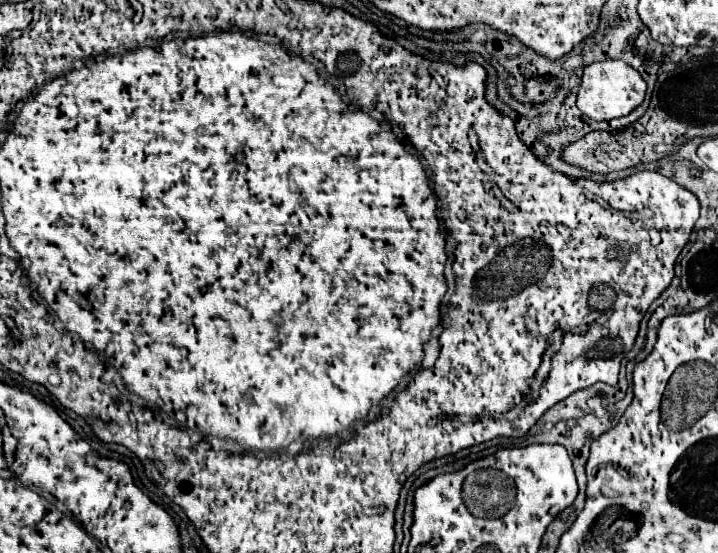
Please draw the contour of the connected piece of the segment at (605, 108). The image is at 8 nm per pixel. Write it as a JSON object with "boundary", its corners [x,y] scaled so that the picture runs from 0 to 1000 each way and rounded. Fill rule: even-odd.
{"boundary":[[[840,108],[840,112],[826,112],[815,119],[812,130],[812,148],[809,148],[809,170],[804,174],[804,195],[826,213],[826,217],[854,217],[873,210],[882,203],[898,177],[901,152],[893,141],[887,127],[882,127],[876,116],[865,108]]]}

